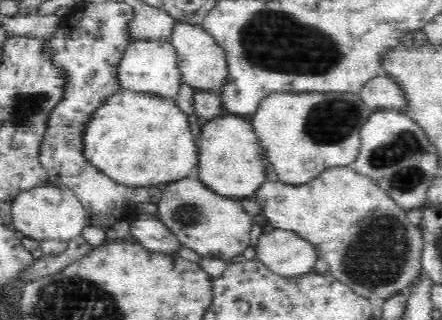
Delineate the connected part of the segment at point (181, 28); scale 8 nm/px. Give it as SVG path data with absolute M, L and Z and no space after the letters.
M178 23L170 38L179 56L180 70L183 82L192 87L193 91L205 91L210 95L222 95L222 87L228 80L229 70L227 53L220 47L210 33L202 25Z

